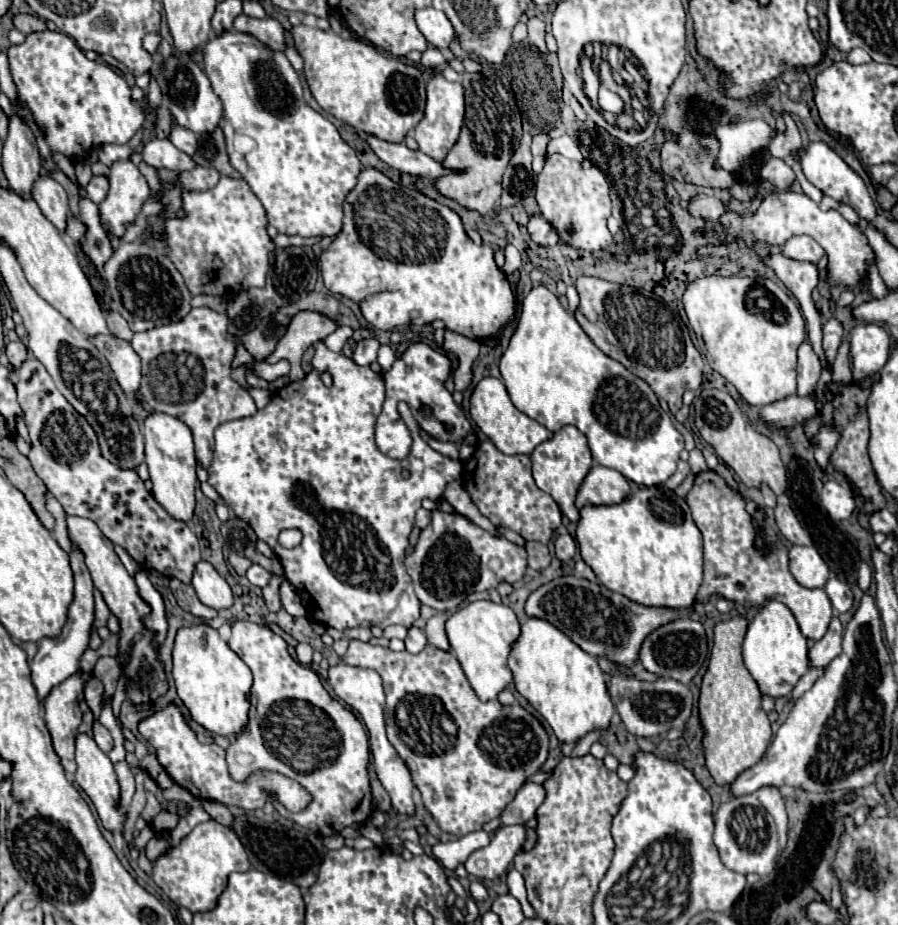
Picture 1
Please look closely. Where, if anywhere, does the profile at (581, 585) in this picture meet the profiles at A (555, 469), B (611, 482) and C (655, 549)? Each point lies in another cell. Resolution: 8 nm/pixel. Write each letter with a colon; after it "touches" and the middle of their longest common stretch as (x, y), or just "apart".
A: apart
B: apart
C: touches (638, 602)

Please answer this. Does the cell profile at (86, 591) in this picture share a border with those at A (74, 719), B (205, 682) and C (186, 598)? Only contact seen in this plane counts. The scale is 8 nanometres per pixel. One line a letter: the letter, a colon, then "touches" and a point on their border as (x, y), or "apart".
A: touches (57, 685)
B: apart
C: apart

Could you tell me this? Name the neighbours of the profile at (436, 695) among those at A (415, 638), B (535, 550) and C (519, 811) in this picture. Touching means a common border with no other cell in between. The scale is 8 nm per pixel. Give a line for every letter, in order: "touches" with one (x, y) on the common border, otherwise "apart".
A: touches (413, 653)
B: apart
C: touches (511, 799)

